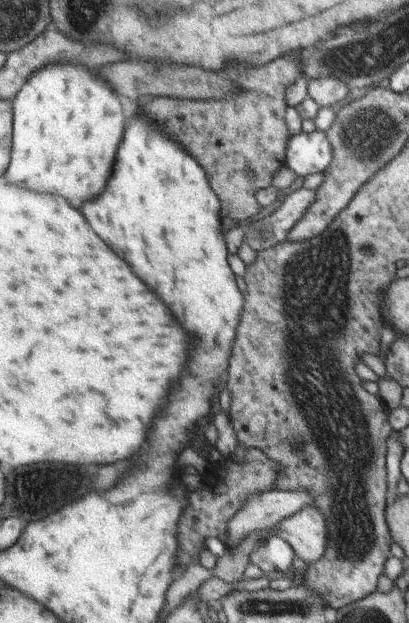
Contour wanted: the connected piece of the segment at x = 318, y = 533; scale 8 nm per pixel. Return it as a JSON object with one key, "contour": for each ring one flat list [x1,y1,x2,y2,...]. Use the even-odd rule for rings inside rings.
{"contour":[[308,505,301,508,278,521,270,529,291,546,295,556,306,563,314,562,325,554,328,544,327,524,316,507]]}

